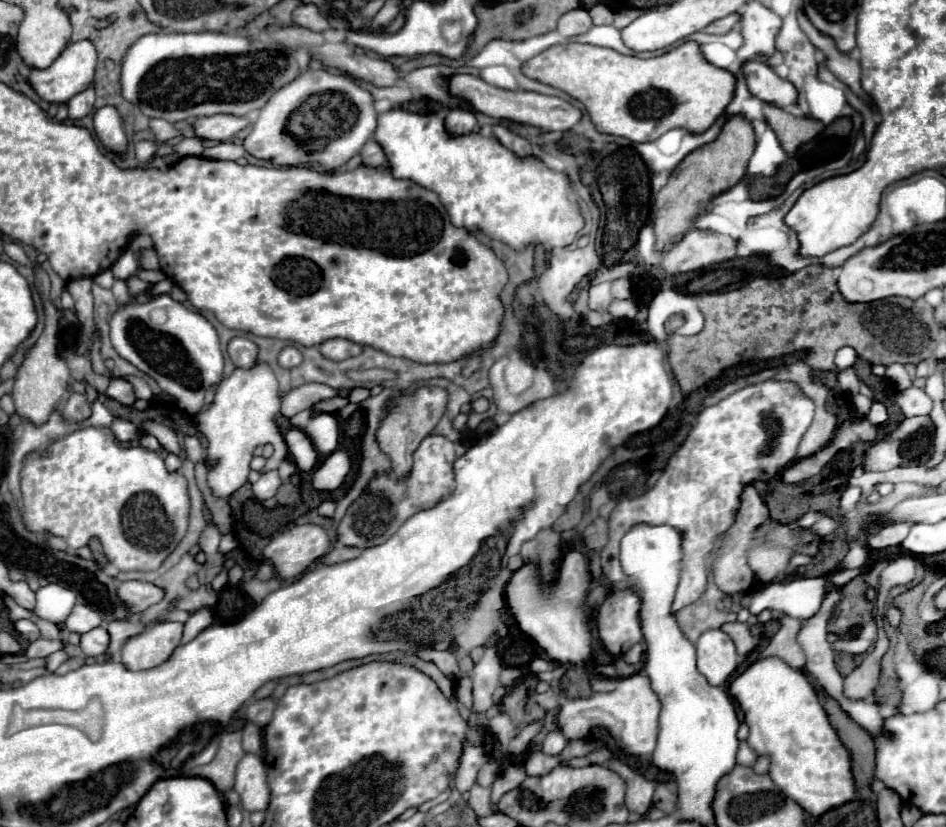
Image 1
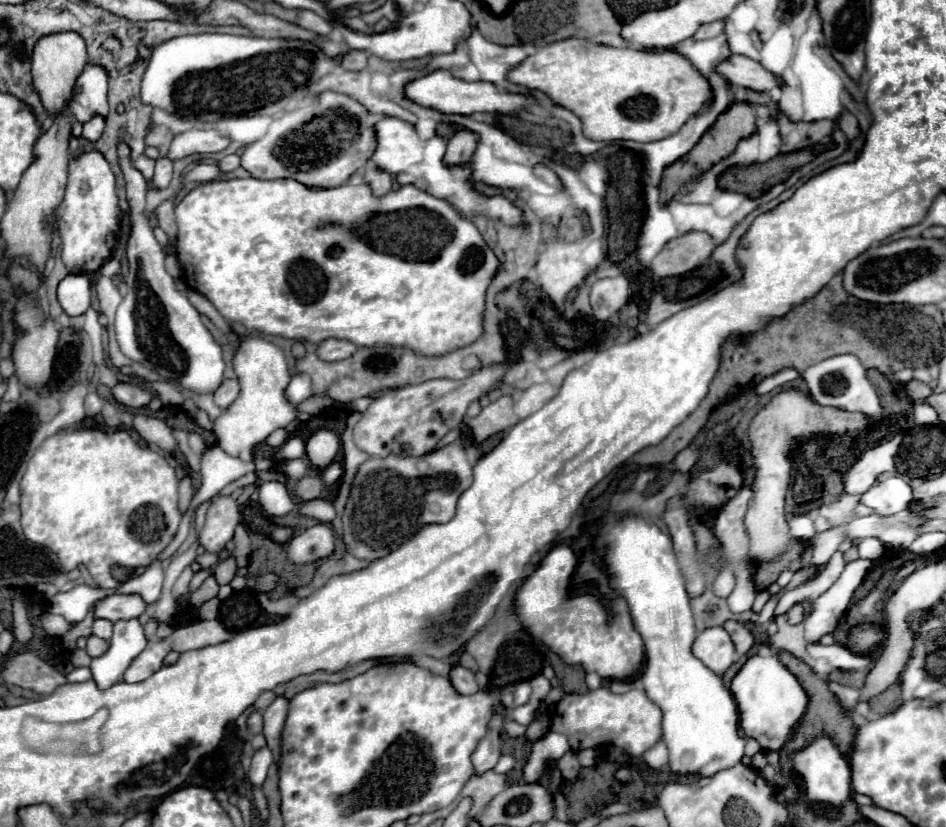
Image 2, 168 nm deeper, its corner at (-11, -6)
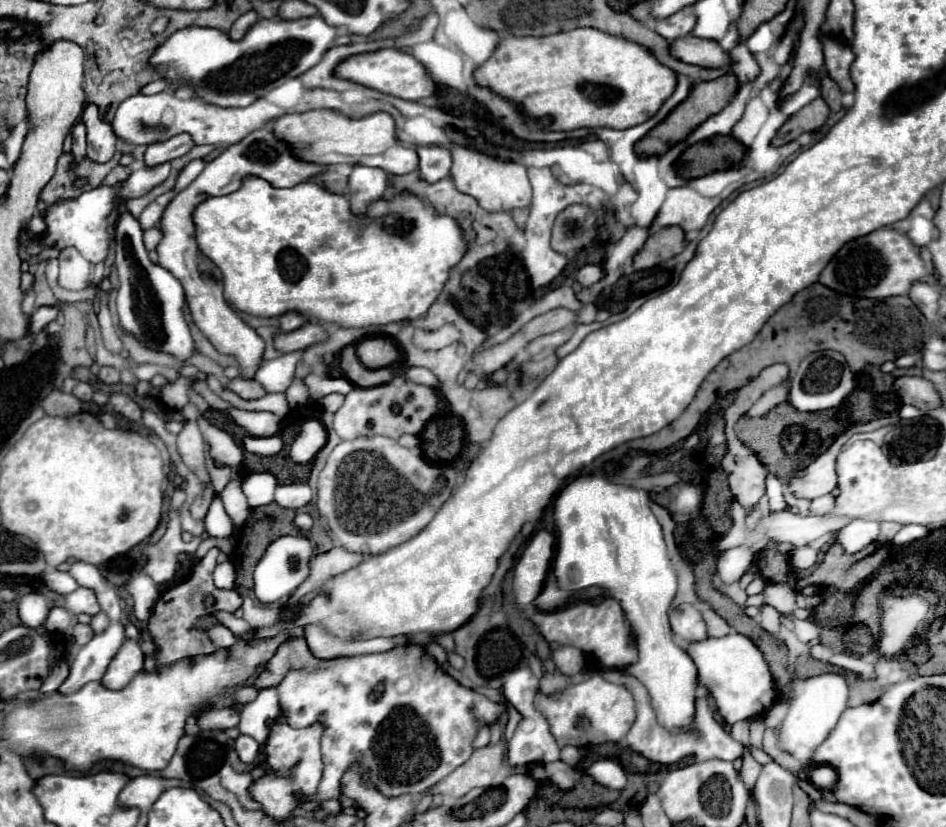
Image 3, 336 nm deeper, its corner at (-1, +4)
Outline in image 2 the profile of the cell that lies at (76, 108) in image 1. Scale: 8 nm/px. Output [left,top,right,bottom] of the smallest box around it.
[82,116,104,142]

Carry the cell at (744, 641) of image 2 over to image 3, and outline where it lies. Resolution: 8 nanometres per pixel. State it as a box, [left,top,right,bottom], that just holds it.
[702,606,734,638]

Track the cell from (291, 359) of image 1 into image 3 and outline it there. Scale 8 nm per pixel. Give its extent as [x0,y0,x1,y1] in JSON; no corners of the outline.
[280,314,306,332]

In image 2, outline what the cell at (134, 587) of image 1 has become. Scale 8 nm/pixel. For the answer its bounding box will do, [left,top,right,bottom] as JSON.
[92,594,146,622]

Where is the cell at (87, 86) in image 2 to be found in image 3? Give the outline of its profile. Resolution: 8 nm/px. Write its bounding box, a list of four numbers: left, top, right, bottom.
[82,104,116,162]

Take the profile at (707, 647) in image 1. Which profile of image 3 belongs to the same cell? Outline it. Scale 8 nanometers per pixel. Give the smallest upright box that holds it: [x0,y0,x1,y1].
[670,604,710,644]

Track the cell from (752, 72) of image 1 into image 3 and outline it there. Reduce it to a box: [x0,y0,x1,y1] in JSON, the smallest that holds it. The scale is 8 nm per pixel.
[672,38,732,68]

